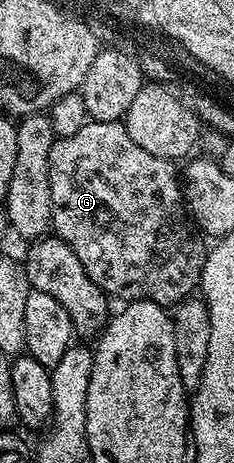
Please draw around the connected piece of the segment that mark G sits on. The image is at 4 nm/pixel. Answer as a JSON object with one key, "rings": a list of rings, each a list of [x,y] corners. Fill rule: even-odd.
{"rings":[[[91,119],[80,131],[75,131],[75,135],[57,137],[54,140],[49,156],[52,232],[69,244],[71,251],[75,251],[79,263],[83,263],[83,271],[87,271],[89,278],[110,298],[122,297],[122,302],[125,303],[150,301],[156,305],[176,307],[194,292],[192,289],[196,290],[201,284],[207,245],[204,245],[206,242],[203,240],[202,234],[195,228],[187,212],[183,196],[183,181],[179,176],[179,169],[173,165],[176,164],[168,157],[156,157],[151,155],[151,151],[143,151],[143,147],[139,147],[139,143],[135,143],[135,139],[131,139],[131,135],[127,135],[121,121],[94,121]]]}

